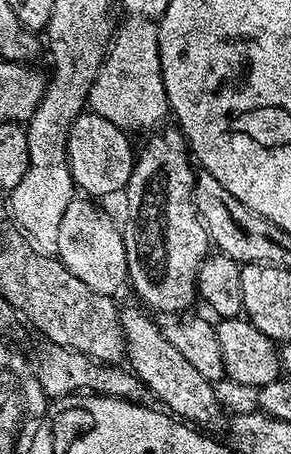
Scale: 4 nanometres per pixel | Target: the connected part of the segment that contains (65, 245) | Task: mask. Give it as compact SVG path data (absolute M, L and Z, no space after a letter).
M76 196L68 204L57 234L56 254L62 264L86 286L97 293L114 296L129 279L126 238L113 218L96 204L99 203L82 196Z

